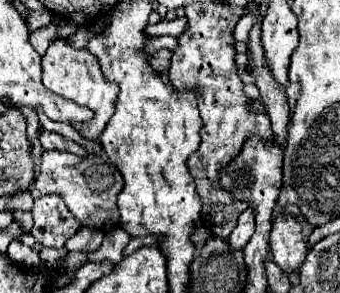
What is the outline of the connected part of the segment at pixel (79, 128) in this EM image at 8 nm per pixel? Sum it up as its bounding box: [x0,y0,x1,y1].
[41,39,119,141]

